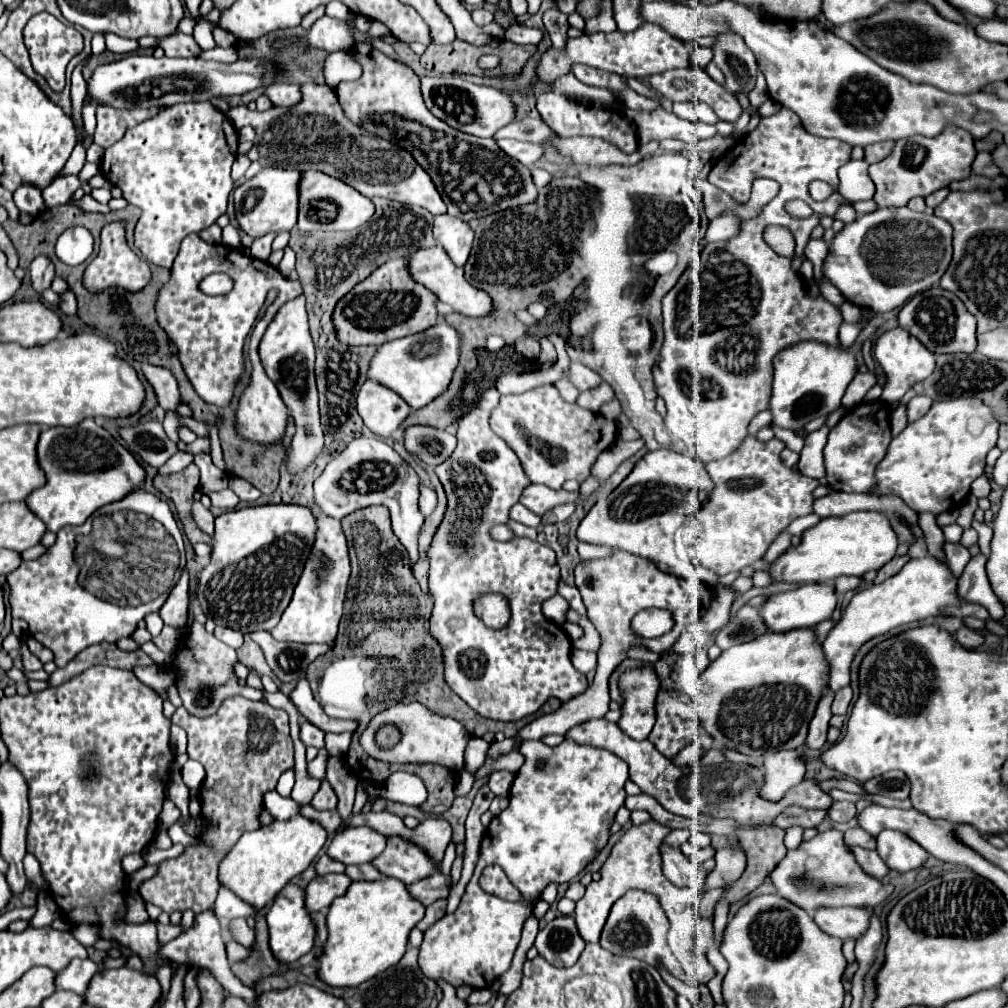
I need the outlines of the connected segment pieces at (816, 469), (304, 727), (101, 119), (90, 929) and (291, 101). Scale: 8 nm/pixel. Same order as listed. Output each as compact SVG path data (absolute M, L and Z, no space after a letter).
M823 426L811 434L805 436L805 454L799 458L799 472L809 478L823 478L825 466L823 466L823 446L827 442L829 428Z
M307 720L301 724L301 742L305 746L313 746L313 748L323 748L325 742L323 742L323 736L319 728L315 728L313 724L309 724Z
M97 108L97 130L95 130L95 142L101 148L109 148L115 144L127 128L133 124L139 124L141 120L147 120L149 116L155 116L161 108L133 108L129 112L113 112L113 108Z
M81 924L81 926L77 926L75 930L71 930L71 934L83 944L83 946L93 946L99 938L99 926L97 924Z
M273 84L265 90L264 94L274 106L291 108L301 100L301 86L299 84Z

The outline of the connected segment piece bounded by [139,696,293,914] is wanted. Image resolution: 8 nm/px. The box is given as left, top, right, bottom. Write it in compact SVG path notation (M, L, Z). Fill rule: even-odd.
M235 696L235 698L225 700L221 704L221 708L209 718L191 716L185 708L177 708L171 722L181 726L187 732L187 736L189 736L187 754L189 754L191 760L201 762L205 772L207 772L205 780L201 784L201 790L199 790L201 816L205 818L207 828L199 836L199 844L185 846L185 852L181 856L159 862L157 874L153 878L141 882L139 894L145 902L155 904L169 914L173 910L183 912L185 908L191 908L195 914L199 914L199 912L209 910L213 906L215 898L217 898L217 892L219 892L217 866L219 866L219 862L225 858L225 854L233 848L233 844L239 840L239 836L243 832L261 828L259 816L263 812L265 792L275 790L279 776L285 770L293 768L293 740L289 736L289 716L287 716L285 710L271 708L267 702L251 702L243 696Z

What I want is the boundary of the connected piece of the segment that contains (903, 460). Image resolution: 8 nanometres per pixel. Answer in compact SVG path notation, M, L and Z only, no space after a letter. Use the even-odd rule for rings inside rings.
M953 398L933 402L931 410L921 420L907 424L907 428L891 440L885 458L875 468L875 496L893 494L899 496L911 510L931 514L941 514L953 506L959 506L959 502L967 498L971 482L983 474L985 456L997 442L997 428L999 422L977 398Z

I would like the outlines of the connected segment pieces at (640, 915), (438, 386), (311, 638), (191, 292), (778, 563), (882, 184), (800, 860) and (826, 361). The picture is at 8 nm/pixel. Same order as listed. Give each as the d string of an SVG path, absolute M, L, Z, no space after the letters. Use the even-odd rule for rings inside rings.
M629 890L627 894L623 894L611 908L609 918L603 926L601 932L601 940L599 944L607 950L611 950L613 954L623 954L623 956L631 956L631 958L639 958L649 962L651 966L665 966L667 970L671 970L675 976L685 978L685 972L681 970L681 966L677 964L677 960L673 958L673 954L669 952L665 934L669 928L669 920L665 916L665 910L661 908L661 904L657 902L659 898L647 890Z
M439 318L433 328L427 328L425 332L397 338L393 342L385 342L377 346L377 352L369 364L367 380L373 380L393 392L397 392L413 410L429 404L435 396L445 392L453 368L459 360L459 336L457 332Z
M329 516L315 518L317 532L309 558L303 566L303 574L295 586L293 598L281 616L281 622L273 628L273 638L299 644L333 644L337 626L343 616L343 600L347 592L347 580L351 574L347 542L339 520Z
M189 234L181 242L181 250L173 262L171 280L159 288L155 312L159 326L167 332L171 344L177 348L177 356L185 368L185 374L205 402L215 406L229 404L235 382L243 372L241 354L245 338L259 318L267 292L273 286L293 286L297 296L303 294L299 280L285 278L271 264L241 250L223 244L207 244L197 234ZM213 272L225 272L233 278L233 290L229 294L207 296L199 290L199 282Z
M851 512L839 518L823 518L817 526L809 528L801 534L801 542L797 546L789 546L775 562L771 562L769 574L775 582L799 584L799 582L831 582L837 576L863 576L869 570L879 570L885 562L895 556L897 538L883 512Z
M957 126L945 128L937 138L901 138L895 142L895 148L885 160L869 166L869 176L877 188L873 200L879 208L905 206L915 196L927 196L943 186L949 186L949 182L953 180L963 180L969 176L975 154L977 152L973 146L973 138Z
M839 830L821 832L813 840L801 842L797 850L789 850L787 856L771 872L771 880L779 896L791 900L793 904L799 904L809 914L813 914L821 906L875 908L891 894L889 884L881 884L877 878L871 878L859 868L851 852L847 852L843 832Z
M799 342L789 350L775 356L775 378L769 400L769 412L773 416L771 426L799 430L807 422L827 416L831 410L841 406L847 384L853 380L857 366L855 356L849 348L837 350L819 342Z

